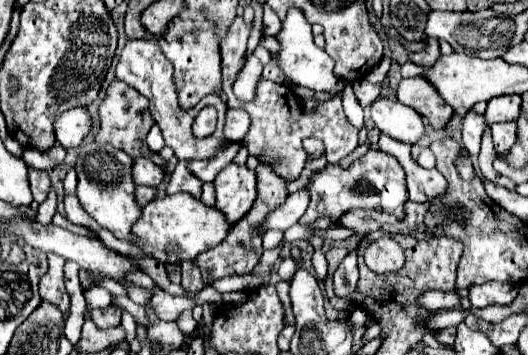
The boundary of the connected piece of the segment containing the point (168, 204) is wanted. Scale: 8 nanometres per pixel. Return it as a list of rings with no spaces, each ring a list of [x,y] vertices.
[[[180,192],[156,198],[142,208],[140,218],[132,226],[132,244],[158,262],[174,264],[178,260],[192,260],[218,246],[228,234],[228,228],[228,220],[224,220],[216,208],[208,208],[200,200],[192,200],[192,196],[184,196],[184,192]]]

